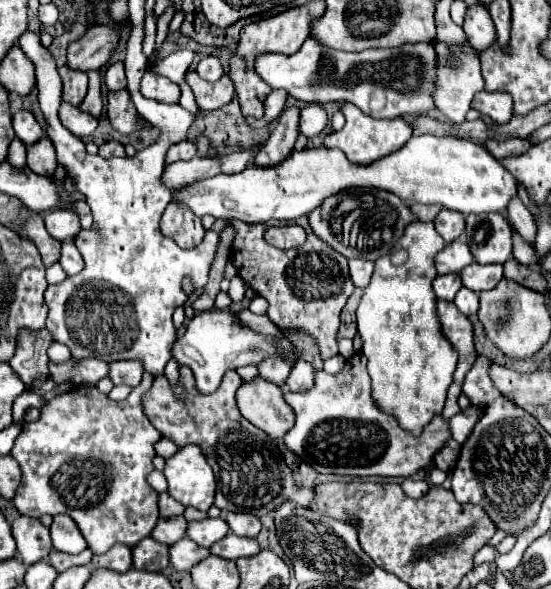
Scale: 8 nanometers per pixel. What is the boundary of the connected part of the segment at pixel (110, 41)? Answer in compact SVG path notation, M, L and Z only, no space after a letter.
M90 27L84 37L70 43L66 65L78 71L96 71L110 59L110 53L116 49L116 43L118 31L114 27Z

